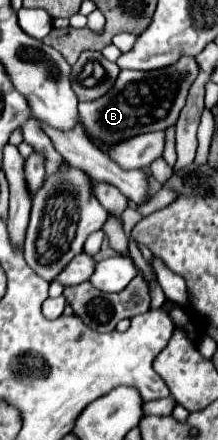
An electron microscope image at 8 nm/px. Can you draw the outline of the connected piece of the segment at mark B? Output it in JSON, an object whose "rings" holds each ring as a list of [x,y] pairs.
{"rings":[[[183,57],[171,67],[163,67],[157,71],[121,71],[107,95],[95,101],[79,103],[79,119],[89,139],[99,149],[117,145],[139,133],[165,131],[167,127],[177,123],[179,111],[183,109],[189,87],[195,81],[197,73],[199,65],[195,57]]]}

